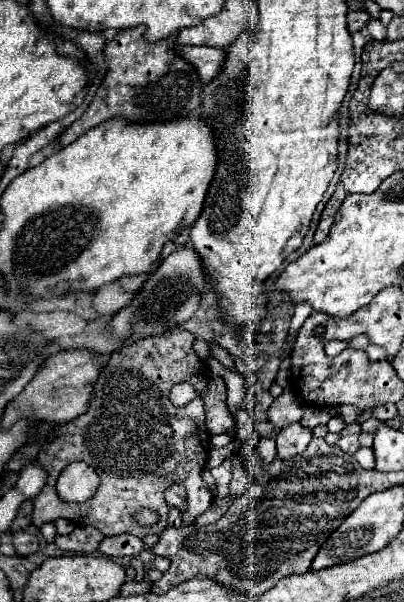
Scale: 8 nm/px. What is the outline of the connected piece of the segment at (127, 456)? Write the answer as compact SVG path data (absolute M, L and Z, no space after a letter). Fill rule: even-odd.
M178 327L162 337L140 339L140 341L132 343L130 347L124 347L110 355L106 367L102 369L102 373L96 379L92 399L88 403L88 411L84 415L76 417L74 421L56 427L52 433L52 439L46 445L42 445L40 453L38 453L38 457L46 463L50 477L48 477L46 489L42 489L42 493L38 493L38 497L32 499L34 501L32 525L36 525L40 529L44 523L50 523L56 519L68 519L74 525L96 527L106 537L120 535L120 533L130 533L136 537L144 537L148 533L160 533L166 527L166 515L170 509L168 503L164 501L166 481L180 483L186 489L188 499L186 499L186 509L182 515L184 525L194 523L194 519L210 507L214 495L208 489L208 485L204 483L204 479L200 477L202 467L206 465L206 459L208 459L210 437L212 437L206 427L206 421L204 421L206 411L204 411L204 399L202 399L202 395L208 391L210 373L204 367L198 353L194 351L194 341L196 341L196 337L190 331ZM184 381L190 381L194 385L198 397L192 399L186 407L174 407L172 401L168 399L168 393L176 383L184 383ZM74 461L84 461L84 463L92 465L100 477L96 495L84 503L64 503L56 493L56 481L58 481L60 471ZM140 509L150 509L150 511L158 513L160 515L158 523L148 525L148 527L140 525L136 521L136 513Z

